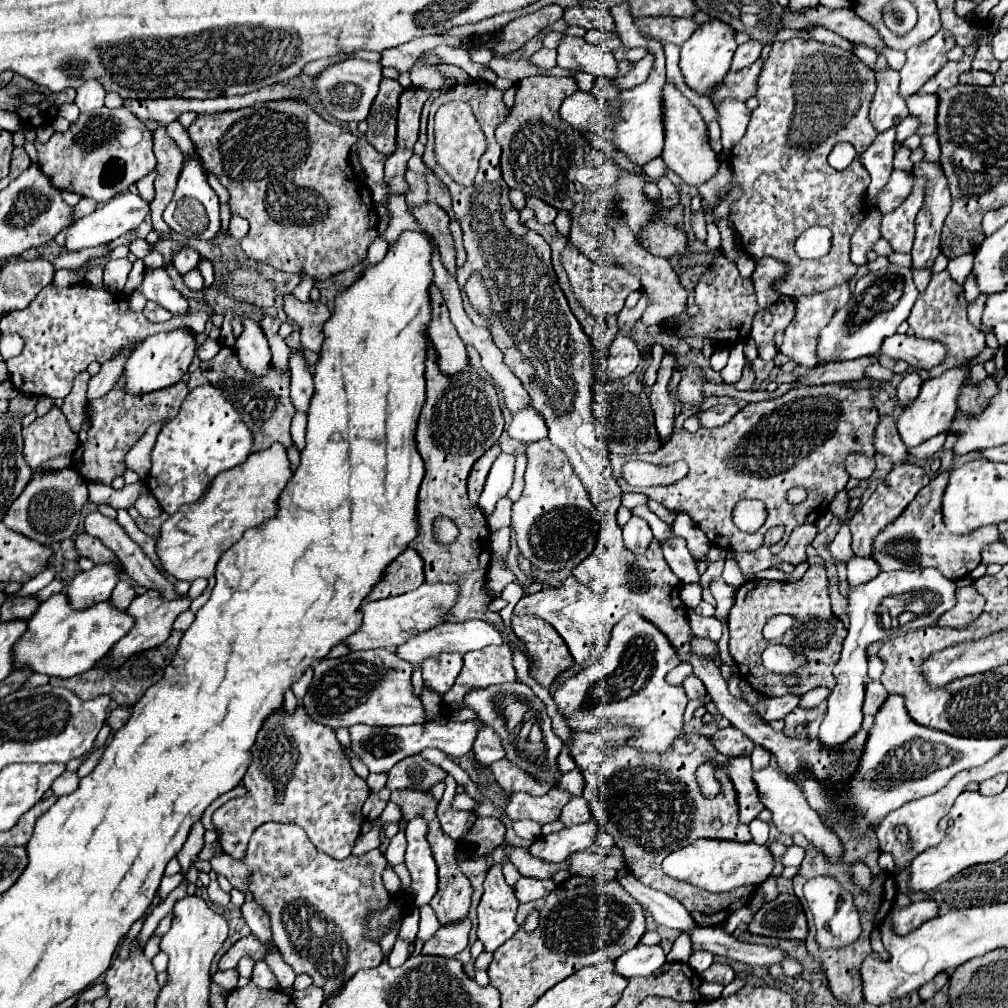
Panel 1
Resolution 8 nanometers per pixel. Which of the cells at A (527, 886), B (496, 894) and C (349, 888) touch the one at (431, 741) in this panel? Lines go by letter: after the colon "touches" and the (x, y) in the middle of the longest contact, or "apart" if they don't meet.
A: apart
B: apart
C: apart

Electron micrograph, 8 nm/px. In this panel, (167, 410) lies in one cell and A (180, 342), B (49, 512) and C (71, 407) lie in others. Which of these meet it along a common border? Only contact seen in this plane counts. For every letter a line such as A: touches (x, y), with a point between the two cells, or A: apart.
A: touches (149, 390)
B: touches (79, 473)
C: touches (85, 409)

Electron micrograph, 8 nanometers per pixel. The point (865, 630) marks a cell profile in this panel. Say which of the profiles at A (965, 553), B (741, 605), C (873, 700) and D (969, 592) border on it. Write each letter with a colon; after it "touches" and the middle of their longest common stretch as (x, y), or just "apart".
A: touches (921, 568)
B: touches (839, 658)
C: touches (863, 697)
D: touches (949, 608)

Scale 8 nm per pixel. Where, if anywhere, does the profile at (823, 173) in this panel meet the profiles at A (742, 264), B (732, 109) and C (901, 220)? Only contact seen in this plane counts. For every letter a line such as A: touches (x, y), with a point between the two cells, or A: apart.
A: touches (749, 254)
B: touches (742, 137)
C: apart

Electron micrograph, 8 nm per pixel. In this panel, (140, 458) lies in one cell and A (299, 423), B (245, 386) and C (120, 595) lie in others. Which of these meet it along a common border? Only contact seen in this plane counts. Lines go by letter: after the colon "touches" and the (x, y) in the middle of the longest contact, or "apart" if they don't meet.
A: apart
B: apart
C: apart

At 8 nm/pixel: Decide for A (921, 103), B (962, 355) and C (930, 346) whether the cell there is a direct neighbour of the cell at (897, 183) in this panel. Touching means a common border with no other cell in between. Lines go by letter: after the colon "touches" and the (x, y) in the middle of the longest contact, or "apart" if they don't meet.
A: apart
B: apart
C: apart

